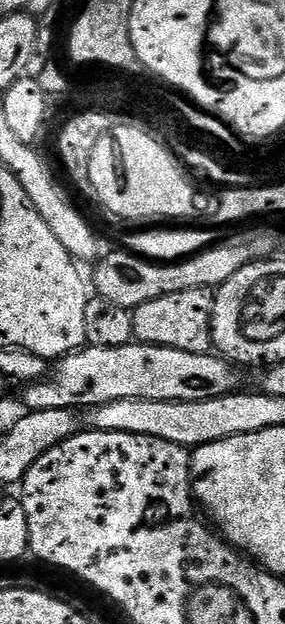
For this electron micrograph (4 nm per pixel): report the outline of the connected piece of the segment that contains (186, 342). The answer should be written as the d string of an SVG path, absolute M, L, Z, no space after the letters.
M191 289L190 291L174 291L174 295L162 295L158 299L150 299L132 310L134 319L135 340L146 345L174 347L178 351L191 353L213 352L212 344L212 303L214 297L207 289Z

